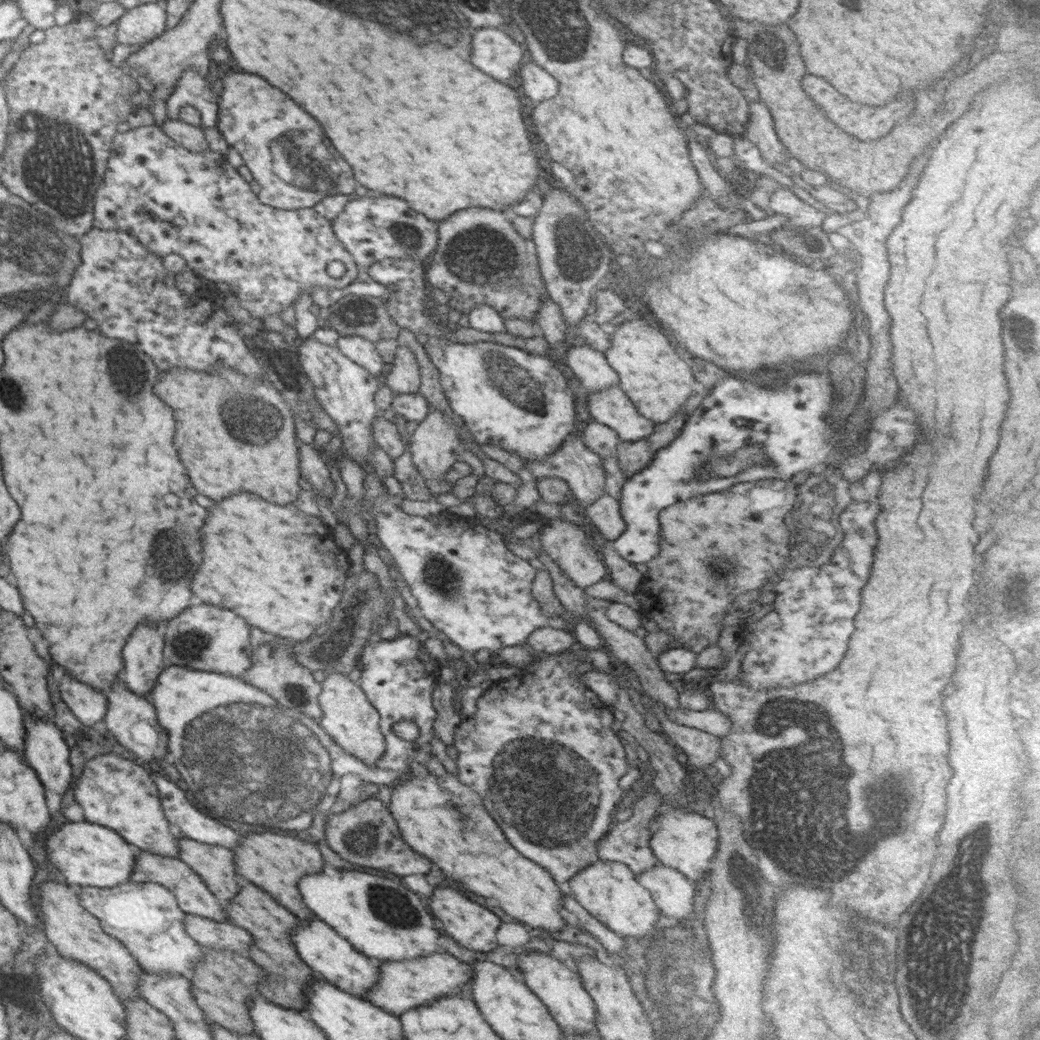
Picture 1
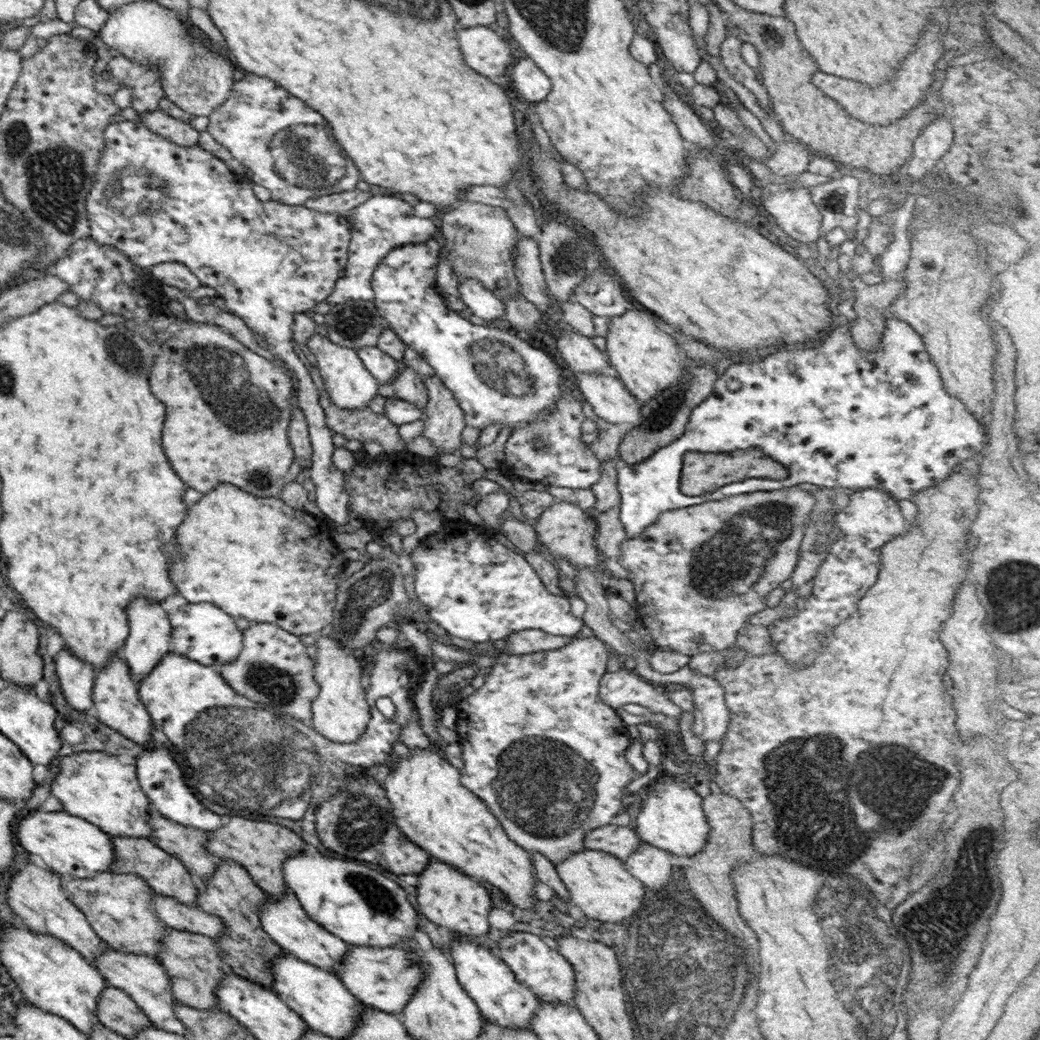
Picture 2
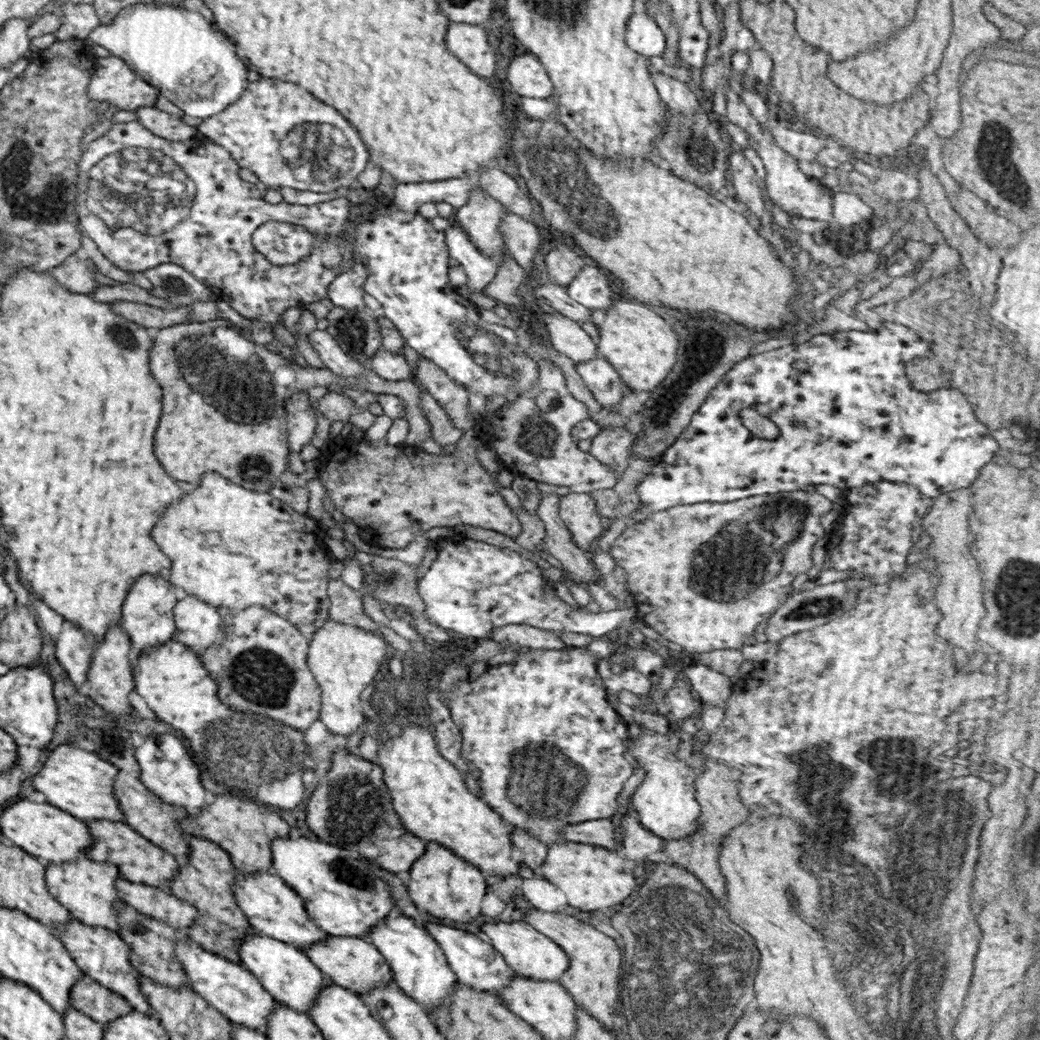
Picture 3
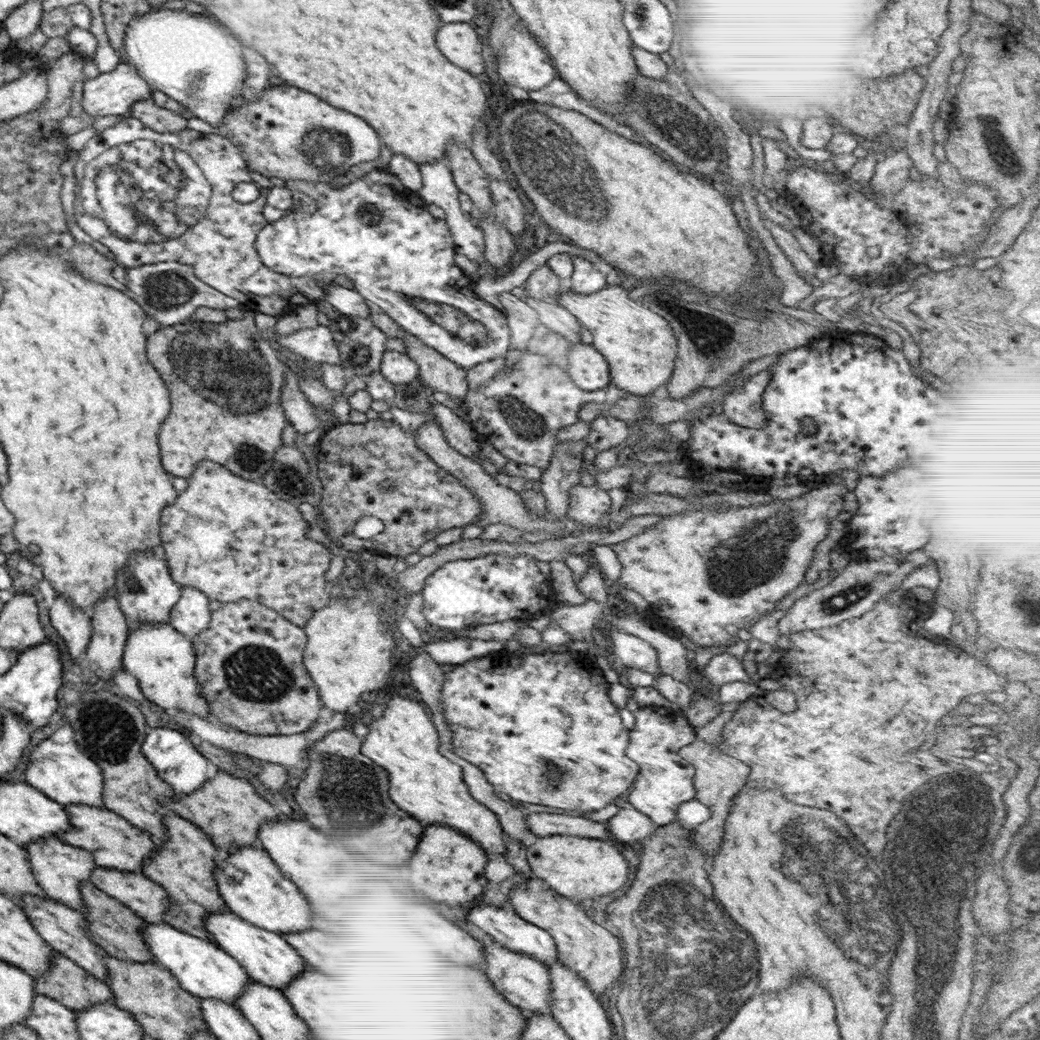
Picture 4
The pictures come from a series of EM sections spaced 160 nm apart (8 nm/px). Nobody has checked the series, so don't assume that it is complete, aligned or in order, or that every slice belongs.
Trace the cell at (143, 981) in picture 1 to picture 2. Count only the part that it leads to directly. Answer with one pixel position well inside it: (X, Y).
(143, 978)

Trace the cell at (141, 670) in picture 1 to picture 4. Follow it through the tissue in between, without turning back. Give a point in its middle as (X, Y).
(145, 592)

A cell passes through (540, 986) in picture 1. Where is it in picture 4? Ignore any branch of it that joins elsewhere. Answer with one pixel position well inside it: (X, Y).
(509, 929)

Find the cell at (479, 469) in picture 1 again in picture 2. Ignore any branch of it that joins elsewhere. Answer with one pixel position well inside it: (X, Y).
(444, 419)

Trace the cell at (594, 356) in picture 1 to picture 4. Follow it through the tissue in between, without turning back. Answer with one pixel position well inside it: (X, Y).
(555, 317)

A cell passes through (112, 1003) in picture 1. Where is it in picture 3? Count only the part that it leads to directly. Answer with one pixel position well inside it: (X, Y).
(19, 948)

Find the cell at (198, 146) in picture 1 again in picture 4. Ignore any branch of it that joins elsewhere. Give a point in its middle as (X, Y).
(163, 121)

